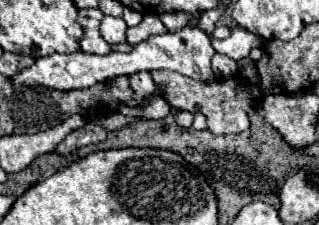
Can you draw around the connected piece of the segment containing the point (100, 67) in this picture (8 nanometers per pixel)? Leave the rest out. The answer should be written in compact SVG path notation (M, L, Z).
M198 17L190 19L180 31L176 33L164 33L164 35L152 35L152 39L146 39L132 47L128 53L108 53L108 55L90 55L84 51L76 53L52 53L48 57L36 59L36 63L24 71L18 73L18 83L22 85L44 85L52 89L86 89L100 81L114 79L120 75L134 75L140 71L152 71L152 69L168 69L182 73L186 77L198 79L198 81L212 81L214 73L210 69L210 59L214 57L214 47L210 43L210 35L198 27Z

